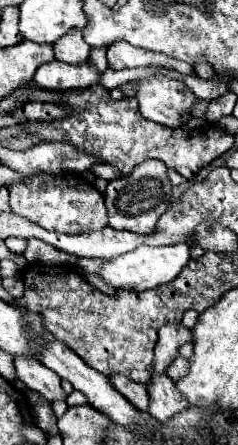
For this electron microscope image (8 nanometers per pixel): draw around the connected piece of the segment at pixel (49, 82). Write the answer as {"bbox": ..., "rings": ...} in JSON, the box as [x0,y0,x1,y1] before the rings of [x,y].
{"bbox":[34,61,100,91],"rings":[[[50,61],[50,63],[44,63],[34,75],[34,83],[50,91],[86,89],[90,85],[96,85],[98,79],[100,79],[100,73],[94,69],[90,61],[84,65],[68,65],[60,61]]]}

